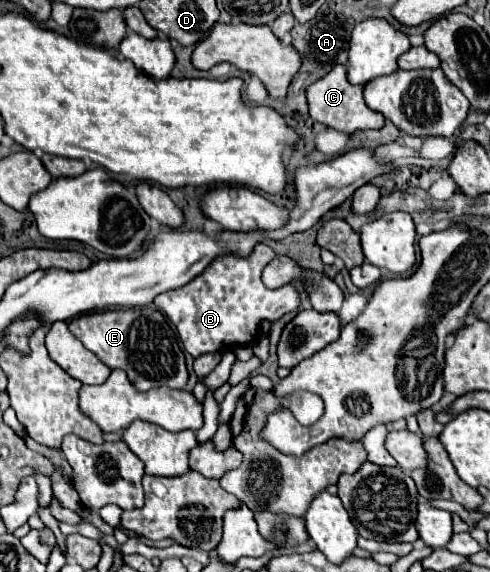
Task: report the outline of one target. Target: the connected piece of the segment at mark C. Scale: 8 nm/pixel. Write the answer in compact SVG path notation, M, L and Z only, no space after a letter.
M335 65L335 69L331 69L331 73L327 73L327 77L321 77L319 81L315 81L315 85L309 85L307 101L309 101L309 115L313 121L323 123L323 125L327 125L335 131L347 133L347 135L351 135L359 129L381 129L385 125L383 113L371 111L365 105L363 85L351 85L347 81L345 65Z

